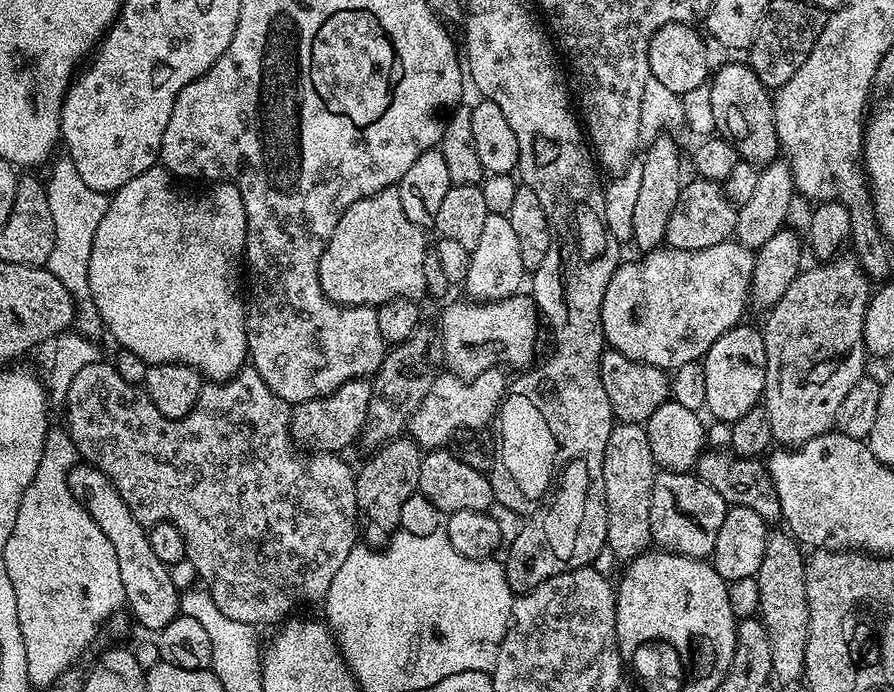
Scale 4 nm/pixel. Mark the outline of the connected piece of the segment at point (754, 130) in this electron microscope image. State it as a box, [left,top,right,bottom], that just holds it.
[707,63,781,166]

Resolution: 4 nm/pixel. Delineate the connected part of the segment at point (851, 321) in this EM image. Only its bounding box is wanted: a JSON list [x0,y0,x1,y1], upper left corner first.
[762,254,870,446]

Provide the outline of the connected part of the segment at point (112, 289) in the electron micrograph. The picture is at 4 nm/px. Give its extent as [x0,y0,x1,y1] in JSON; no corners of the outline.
[90,166,249,381]

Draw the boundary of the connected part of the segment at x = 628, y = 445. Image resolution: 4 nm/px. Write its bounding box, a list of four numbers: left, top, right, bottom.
[602,424,657,562]

